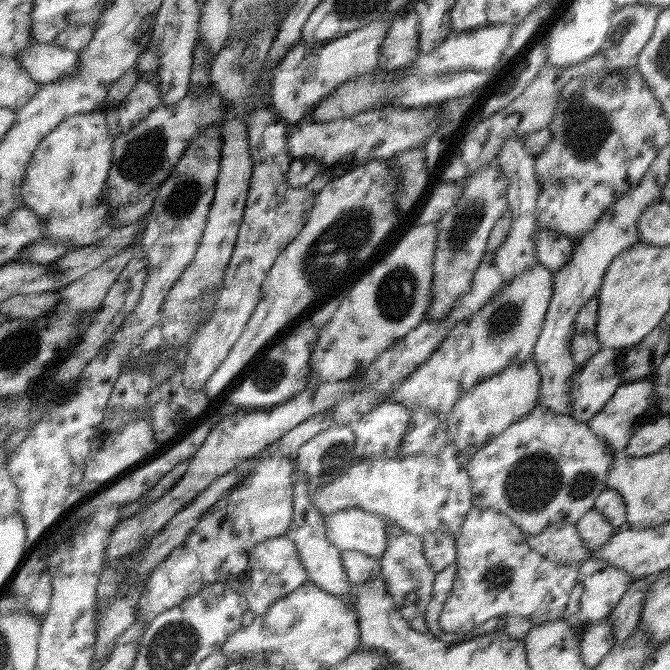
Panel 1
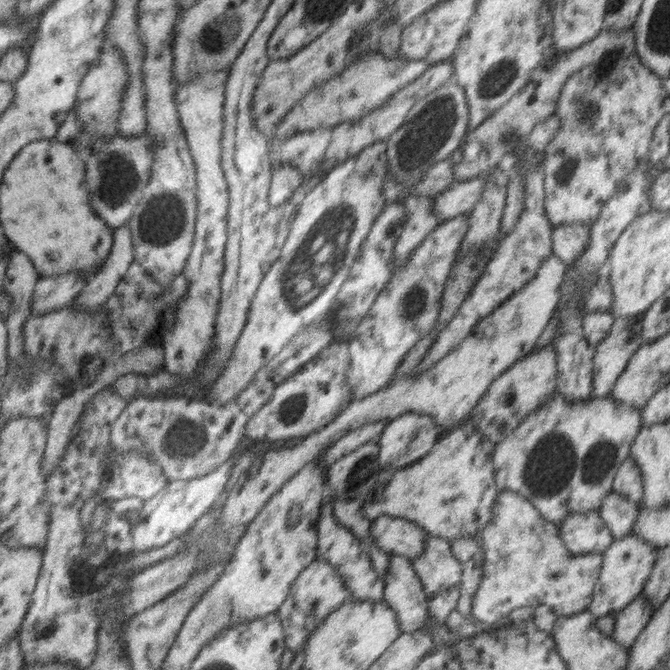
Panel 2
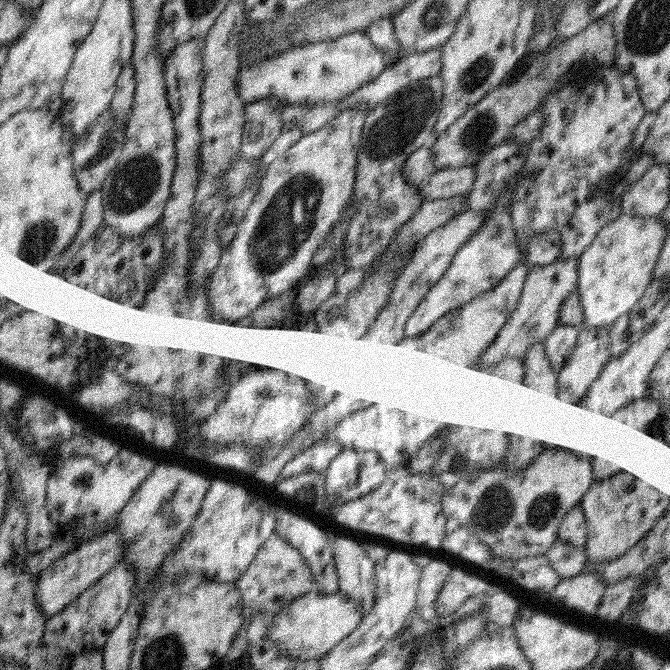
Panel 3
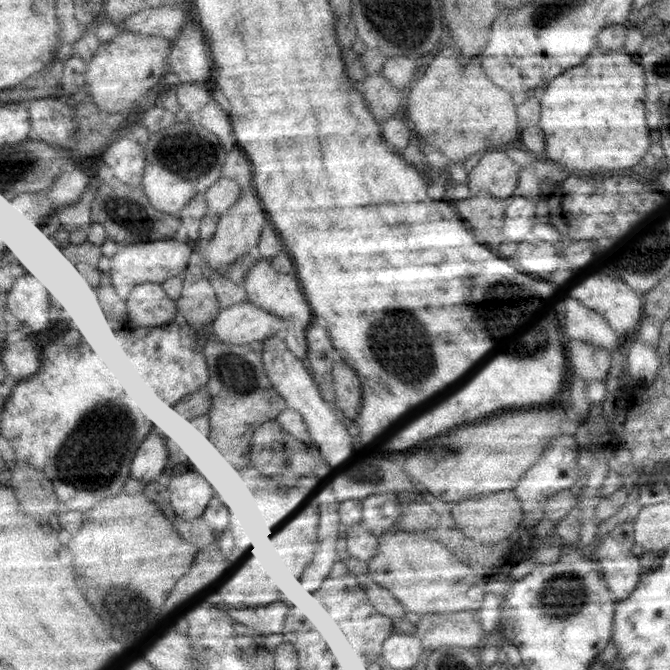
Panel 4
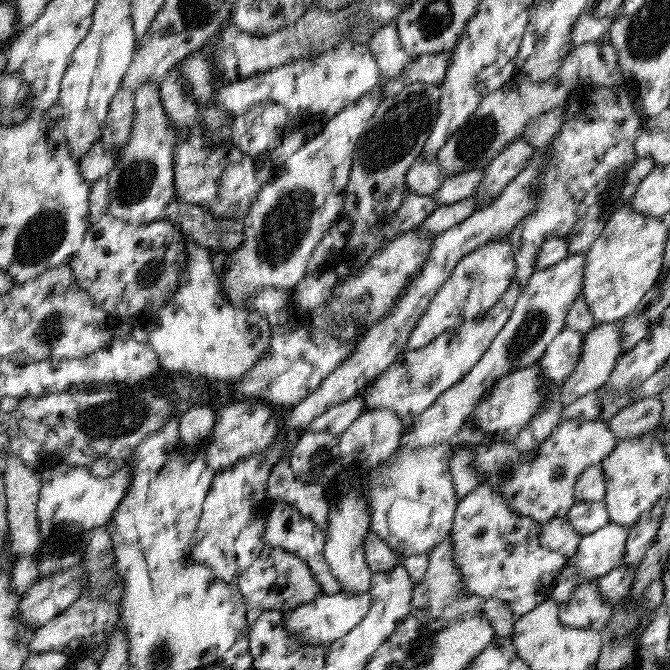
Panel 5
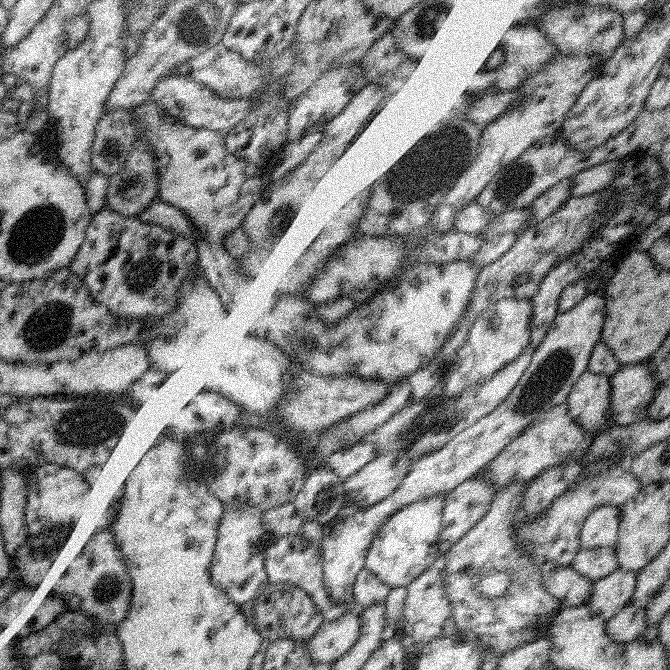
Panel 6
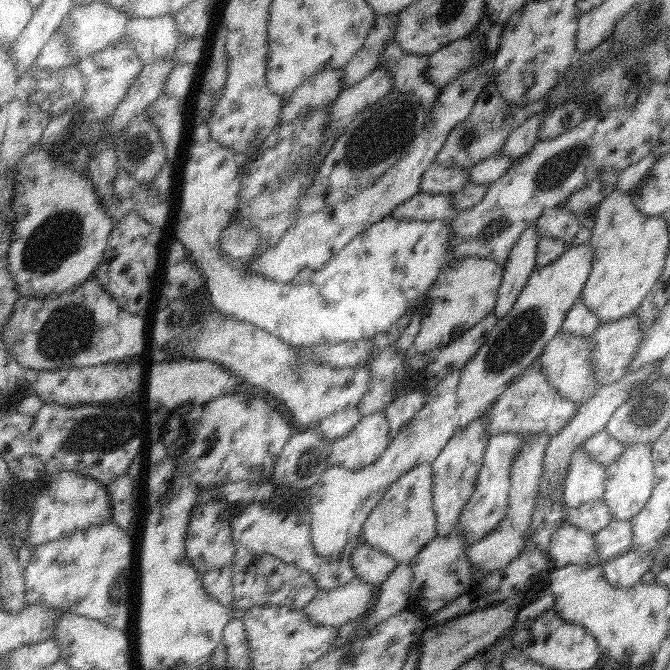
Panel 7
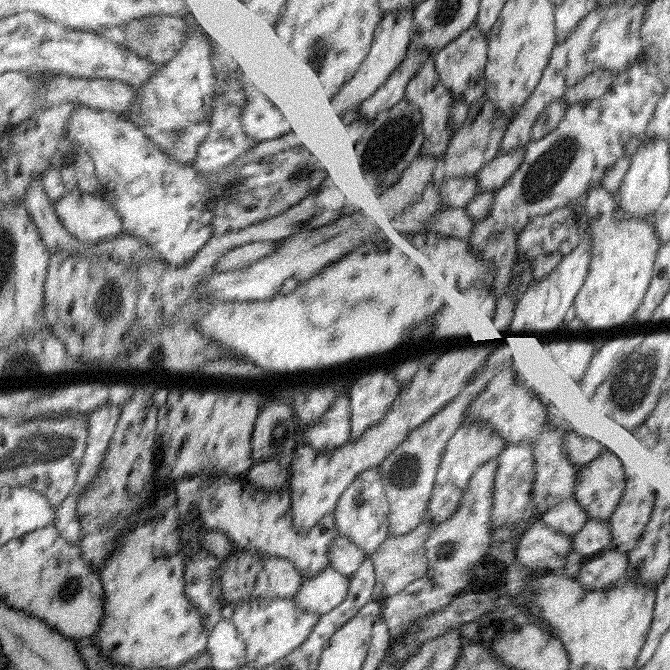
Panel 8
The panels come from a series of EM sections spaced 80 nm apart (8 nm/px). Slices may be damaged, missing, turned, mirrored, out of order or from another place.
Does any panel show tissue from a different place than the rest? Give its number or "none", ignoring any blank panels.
4

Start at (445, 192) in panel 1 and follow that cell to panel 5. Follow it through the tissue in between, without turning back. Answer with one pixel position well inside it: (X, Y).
(459, 188)

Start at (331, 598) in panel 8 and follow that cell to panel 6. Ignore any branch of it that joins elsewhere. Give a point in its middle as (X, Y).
(331, 641)

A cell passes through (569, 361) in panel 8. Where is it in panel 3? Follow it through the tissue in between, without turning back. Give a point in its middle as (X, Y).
(559, 346)

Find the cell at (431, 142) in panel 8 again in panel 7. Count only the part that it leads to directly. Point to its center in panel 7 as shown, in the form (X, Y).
(409, 72)

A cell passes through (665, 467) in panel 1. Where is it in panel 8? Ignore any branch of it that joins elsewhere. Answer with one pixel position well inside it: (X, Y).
(603, 483)

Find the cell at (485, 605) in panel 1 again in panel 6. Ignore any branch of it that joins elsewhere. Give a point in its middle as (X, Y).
(485, 550)

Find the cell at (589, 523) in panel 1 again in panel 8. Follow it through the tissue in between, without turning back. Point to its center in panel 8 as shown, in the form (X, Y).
(568, 518)

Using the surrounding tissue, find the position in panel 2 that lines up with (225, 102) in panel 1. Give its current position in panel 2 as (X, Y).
(194, 125)

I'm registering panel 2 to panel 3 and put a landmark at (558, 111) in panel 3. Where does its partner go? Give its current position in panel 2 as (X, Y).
(586, 112)

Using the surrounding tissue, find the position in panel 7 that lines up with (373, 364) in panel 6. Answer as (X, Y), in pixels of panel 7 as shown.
(339, 322)

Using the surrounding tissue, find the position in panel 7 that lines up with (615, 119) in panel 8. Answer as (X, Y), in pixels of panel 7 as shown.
(641, 124)

